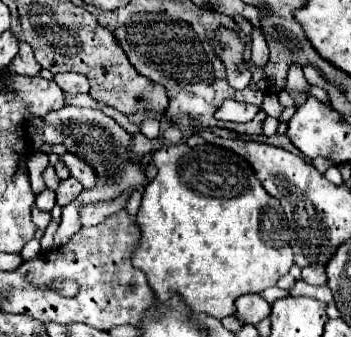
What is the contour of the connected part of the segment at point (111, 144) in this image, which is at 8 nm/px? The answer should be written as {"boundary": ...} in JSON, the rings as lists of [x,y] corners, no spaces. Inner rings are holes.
{"boundary":[[[63,106],[61,110],[49,112],[43,118],[45,118],[45,128],[37,136],[33,136],[35,148],[39,148],[43,142],[65,144],[67,152],[73,152],[73,154],[85,158],[95,168],[97,178],[99,178],[99,182],[93,190],[83,190],[75,202],[71,202],[63,208],[63,220],[59,224],[59,234],[71,236],[81,228],[81,216],[79,216],[81,206],[87,206],[97,200],[117,198],[125,190],[145,184],[145,174],[141,172],[139,156],[127,154],[127,144],[129,144],[131,136],[113,118],[105,116],[99,110],[77,108],[77,106]],[[129,158],[135,158],[135,162],[131,162]]]}

